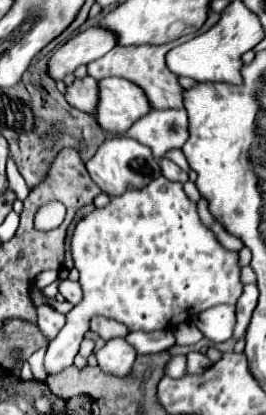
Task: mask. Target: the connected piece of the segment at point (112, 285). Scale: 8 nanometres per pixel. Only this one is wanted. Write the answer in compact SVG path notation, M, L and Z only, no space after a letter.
M157 177L145 189L113 197L107 207L95 209L93 213L79 219L71 235L71 257L75 269L79 271L83 299L67 313L65 327L47 347L43 361L47 375L61 373L63 369L73 365L83 335L89 331L89 321L95 315L111 317L127 325L129 331L173 329L183 321L195 319L195 315L209 307L221 303L235 305L243 289L239 281L241 269L237 265L237 253L223 249L215 241L215 237L211 237L211 233L203 229L197 207L187 199L183 185L167 181L165 177Z

